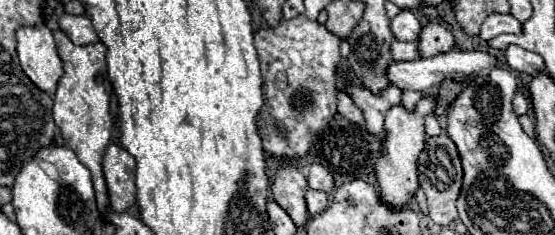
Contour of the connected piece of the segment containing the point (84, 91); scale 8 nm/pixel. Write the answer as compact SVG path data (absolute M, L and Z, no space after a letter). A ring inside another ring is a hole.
M53 31L53 37L55 37L57 53L63 61L63 71L65 71L63 77L59 79L59 87L55 93L53 119L63 133L65 145L71 147L77 153L79 161L91 171L97 205L99 205L99 211L103 211L109 205L109 201L107 201L107 187L101 171L101 159L105 149L111 143L111 131L113 131L111 85L107 81L107 63L105 63L107 47L103 43L77 47L63 31Z

